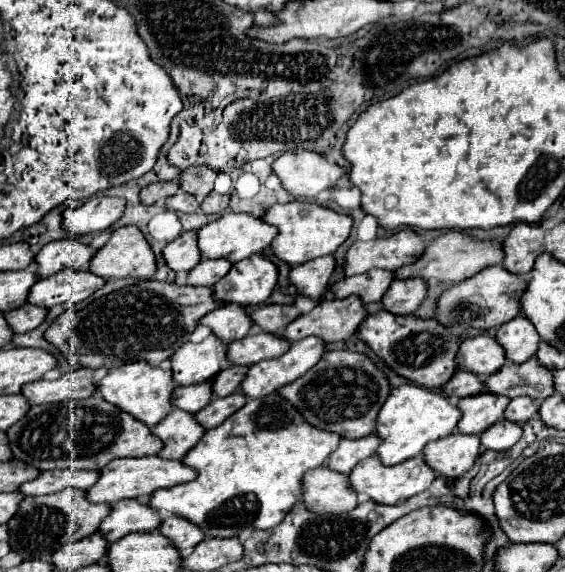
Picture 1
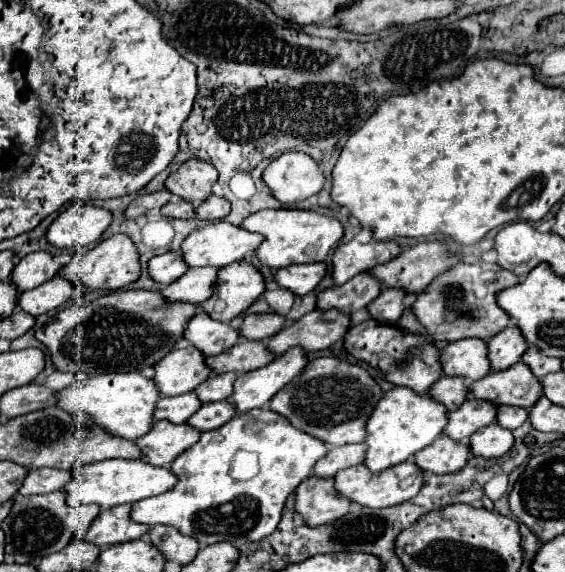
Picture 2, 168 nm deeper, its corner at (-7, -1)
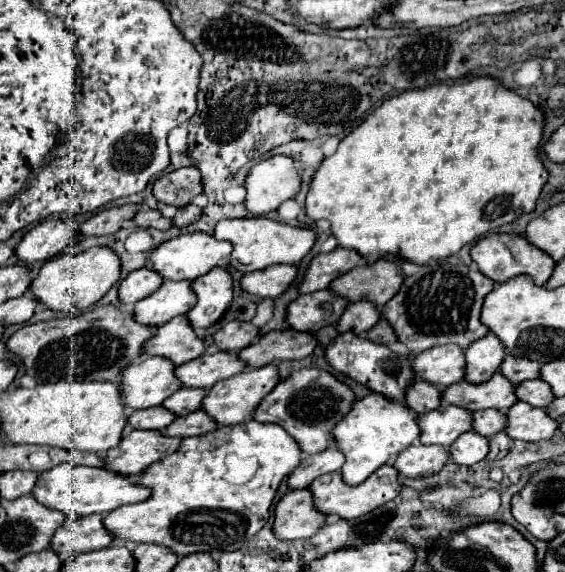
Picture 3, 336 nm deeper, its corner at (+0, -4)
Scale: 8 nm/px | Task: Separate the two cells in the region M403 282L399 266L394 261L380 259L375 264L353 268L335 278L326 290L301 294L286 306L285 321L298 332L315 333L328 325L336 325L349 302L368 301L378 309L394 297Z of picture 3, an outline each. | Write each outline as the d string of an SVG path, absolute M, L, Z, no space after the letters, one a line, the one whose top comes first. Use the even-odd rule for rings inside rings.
M380 259L375 264L353 268L335 278L327 287L337 297L349 302L368 301L378 309L394 297L403 282L394 261Z
M327 289L301 294L286 306L285 321L298 332L315 333L330 324L336 325L347 304L348 300Z

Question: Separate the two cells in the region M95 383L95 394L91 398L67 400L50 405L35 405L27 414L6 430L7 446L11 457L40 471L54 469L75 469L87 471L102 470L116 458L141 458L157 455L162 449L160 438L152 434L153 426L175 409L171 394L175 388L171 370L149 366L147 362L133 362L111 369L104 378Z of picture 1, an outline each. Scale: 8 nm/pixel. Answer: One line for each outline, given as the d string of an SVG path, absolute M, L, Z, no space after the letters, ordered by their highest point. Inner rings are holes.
M133 362L111 369L104 378L95 383L95 393L122 412L126 412L148 428L158 425L166 414L175 409L171 402L171 394L175 388L171 370L149 366L147 362Z
M97 393L91 398L32 406L23 418L12 423L6 430L6 436L11 457L40 471L99 471L116 458L157 455L163 446L160 438L152 434L151 428L103 401Z

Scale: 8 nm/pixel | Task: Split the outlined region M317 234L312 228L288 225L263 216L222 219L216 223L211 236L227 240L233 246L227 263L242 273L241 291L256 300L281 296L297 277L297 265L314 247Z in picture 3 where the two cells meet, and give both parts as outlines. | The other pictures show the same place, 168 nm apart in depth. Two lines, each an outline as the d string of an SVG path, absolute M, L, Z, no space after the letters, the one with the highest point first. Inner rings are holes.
M263 216L239 218L239 219L222 219L216 223L214 231L211 236L218 240L227 240L231 242L233 246L232 253L227 260L227 263L238 270L242 274L254 272L256 270L262 270L267 266L273 266L276 264L285 264L289 262L290 265L298 265L302 258L309 253L309 250L314 247L317 240L317 234L312 228L307 228L300 225L288 225L278 220L271 220Z
M287 262L243 274L241 291L256 300L277 298L295 282L298 273L296 267Z

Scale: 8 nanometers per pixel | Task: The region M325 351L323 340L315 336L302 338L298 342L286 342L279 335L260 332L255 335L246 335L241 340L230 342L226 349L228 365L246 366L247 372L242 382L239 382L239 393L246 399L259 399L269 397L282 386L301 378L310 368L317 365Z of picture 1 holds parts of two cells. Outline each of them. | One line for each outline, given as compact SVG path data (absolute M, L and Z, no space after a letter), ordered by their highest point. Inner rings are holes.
M260 332L230 342L226 349L228 365L250 367L261 360L276 359L290 349L290 343L279 335Z
M308 336L307 338L298 340L298 342L292 342L286 354L276 359L261 360L247 367L247 372L242 382L239 382L239 393L244 394L246 399L251 400L269 397L270 394L277 392L282 386L294 382L297 378L301 378L310 368L317 365L324 351L325 343L315 336Z

